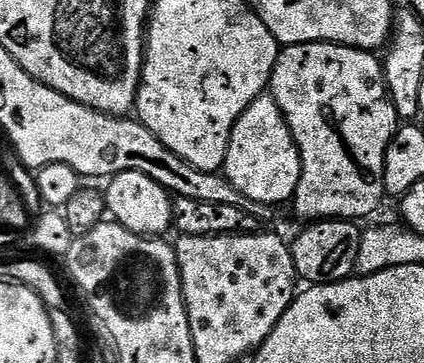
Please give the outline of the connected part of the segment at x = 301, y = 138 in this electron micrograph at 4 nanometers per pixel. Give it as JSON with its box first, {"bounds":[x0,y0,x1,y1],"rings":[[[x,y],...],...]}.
{"bounds":[268,42,400,222],"rings":[[[321,42],[291,44],[278,53],[268,92],[280,106],[300,154],[302,173],[292,207],[300,219],[306,220],[302,222],[336,219],[362,222],[384,201],[384,154],[400,121],[386,94],[383,61],[374,56],[377,55],[370,50]]]}

